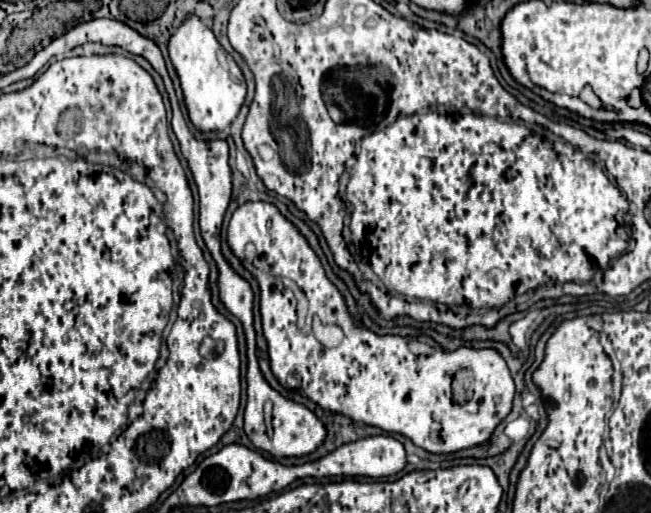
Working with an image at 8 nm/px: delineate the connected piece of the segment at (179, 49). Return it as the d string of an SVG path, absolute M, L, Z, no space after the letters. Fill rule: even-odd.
M189 14L169 38L169 58L179 74L191 122L203 132L225 130L245 100L247 84L233 56L225 52L213 30L197 14Z

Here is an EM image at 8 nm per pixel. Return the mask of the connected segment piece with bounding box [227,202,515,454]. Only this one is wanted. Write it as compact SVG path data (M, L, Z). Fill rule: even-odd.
M269 202L241 204L229 220L227 242L241 260L245 260L245 246L249 242L255 244L257 256L253 262L245 262L245 266L261 288L259 306L273 374L281 384L285 384L289 374L295 374L301 380L305 396L323 410L339 412L355 422L377 426L385 432L403 434L415 446L433 454L449 454L483 444L493 428L509 414L515 384L503 356L495 348L477 350L461 346L453 352L437 348L425 358L413 356L403 336L379 336L371 332L349 314L341 292L327 278L319 256L277 206ZM291 286L303 290L311 304L311 314L307 314L303 326L297 326L297 298ZM315 316L319 316L323 324L339 324L343 328L345 338L337 348L323 348L313 336L311 322ZM461 368L473 370L475 392L471 378L453 378Z

